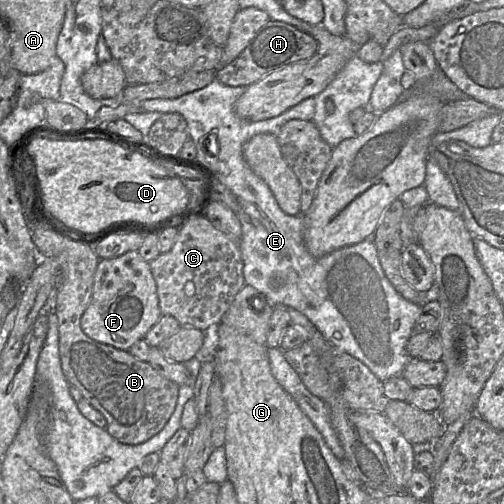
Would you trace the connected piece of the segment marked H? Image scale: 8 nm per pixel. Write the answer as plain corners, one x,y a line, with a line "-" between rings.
270,19
234,61
216,72
216,80
227,86
248,87
286,65
311,58
317,48
317,41
308,33
285,22

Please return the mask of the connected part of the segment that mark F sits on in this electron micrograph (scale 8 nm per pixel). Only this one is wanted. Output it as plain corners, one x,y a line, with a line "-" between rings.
138,251
99,260
94,274
91,302
80,320
81,329
88,337
128,351
135,342
144,339
161,316
157,286
149,262
144,261

